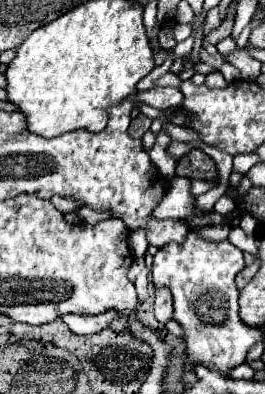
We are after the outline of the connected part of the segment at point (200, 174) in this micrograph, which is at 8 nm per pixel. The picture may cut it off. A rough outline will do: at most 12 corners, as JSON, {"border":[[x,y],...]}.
{"border":[[203,151],[179,159],[177,177],[219,181],[217,165]]}

